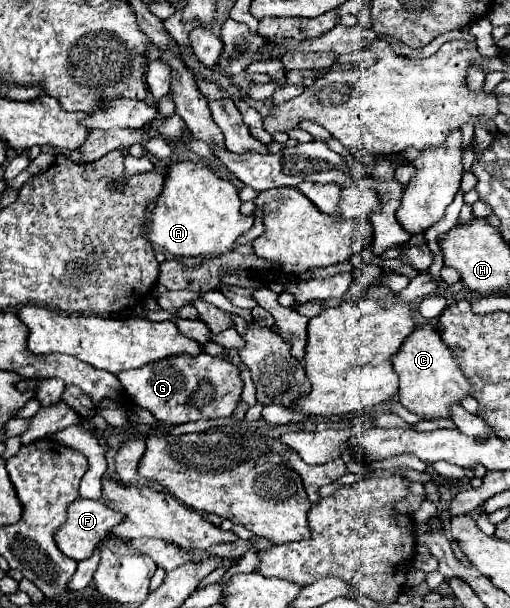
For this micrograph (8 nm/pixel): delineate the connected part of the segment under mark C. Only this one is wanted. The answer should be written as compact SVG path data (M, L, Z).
M430 324L414 328L414 332L398 348L396 356L392 356L392 366L400 378L400 404L410 412L428 416L430 420L448 418L448 408L460 404L460 400L470 394L470 382L464 378L458 364L454 362L452 350L442 342L438 330Z

